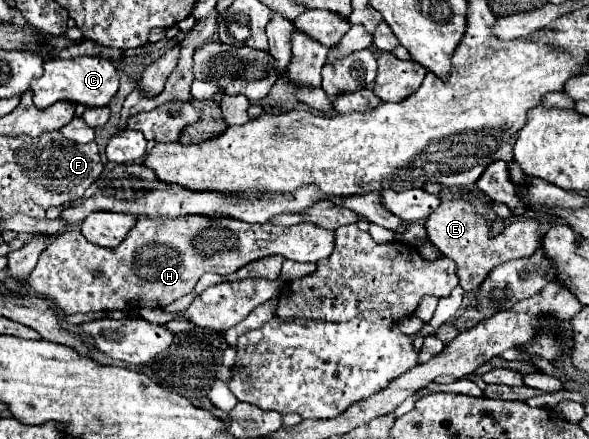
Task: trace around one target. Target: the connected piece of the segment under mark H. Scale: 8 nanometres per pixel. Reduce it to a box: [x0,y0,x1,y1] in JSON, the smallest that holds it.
[26,215,334,315]

